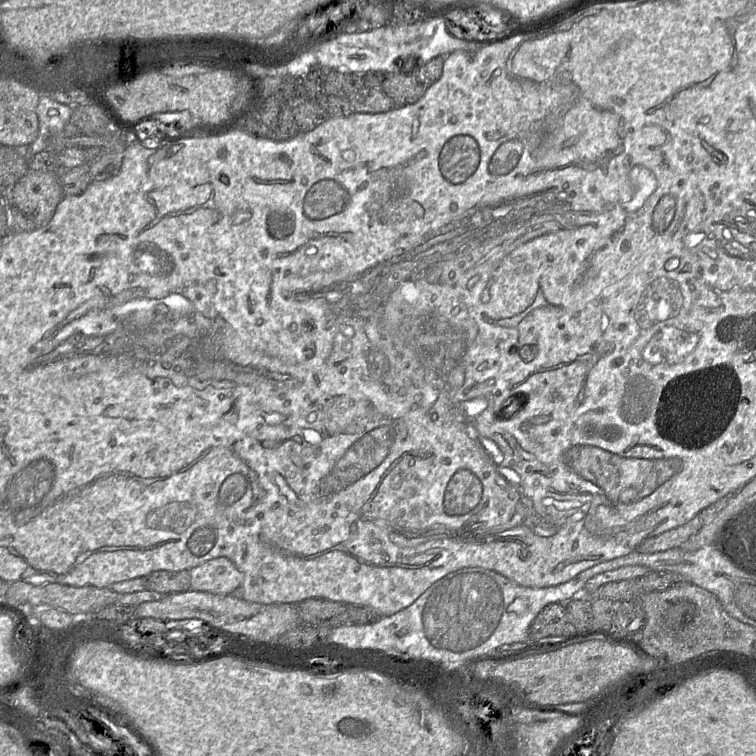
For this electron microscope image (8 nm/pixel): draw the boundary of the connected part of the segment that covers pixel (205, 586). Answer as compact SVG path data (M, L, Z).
M217 557L189 570L190 590L230 594L243 582L244 574L226 557Z

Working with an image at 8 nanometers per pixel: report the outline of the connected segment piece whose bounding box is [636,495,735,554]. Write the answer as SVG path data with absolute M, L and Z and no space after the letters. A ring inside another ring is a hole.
M735 495L724 496L703 509L689 522L645 540L636 551L649 554L680 547L705 524L715 518L719 510L727 507L728 503L733 499L735 499Z

